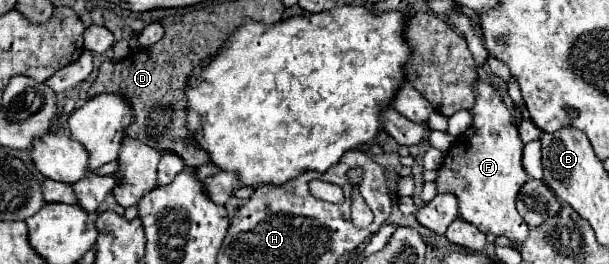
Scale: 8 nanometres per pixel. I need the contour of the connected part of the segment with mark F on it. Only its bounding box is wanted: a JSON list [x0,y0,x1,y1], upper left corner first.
[434,80,528,242]

